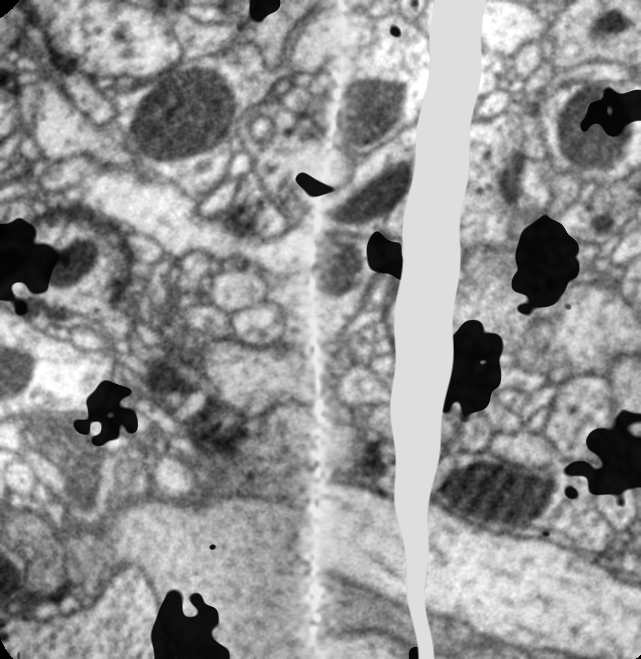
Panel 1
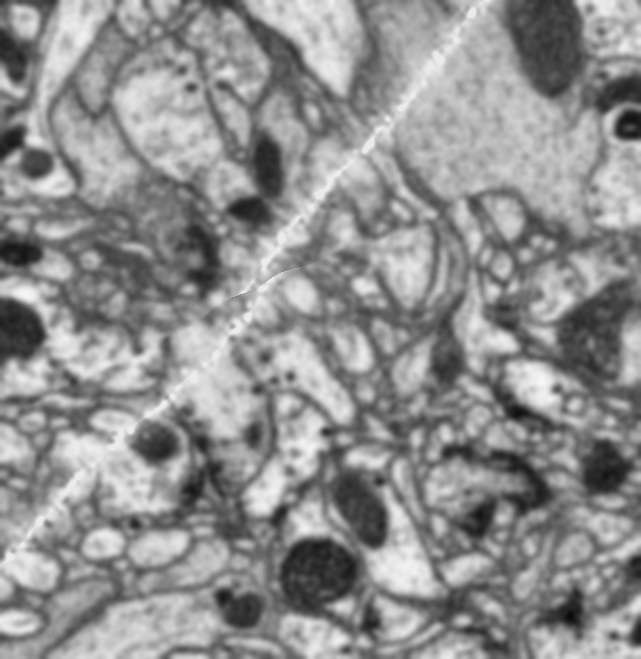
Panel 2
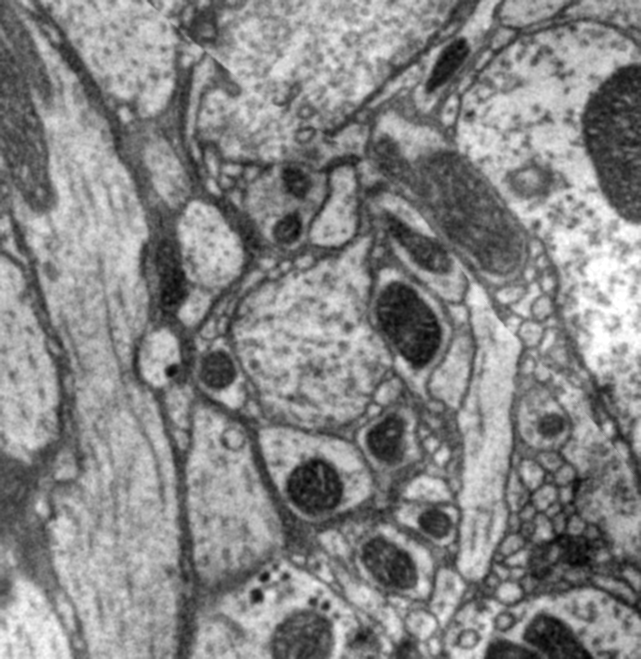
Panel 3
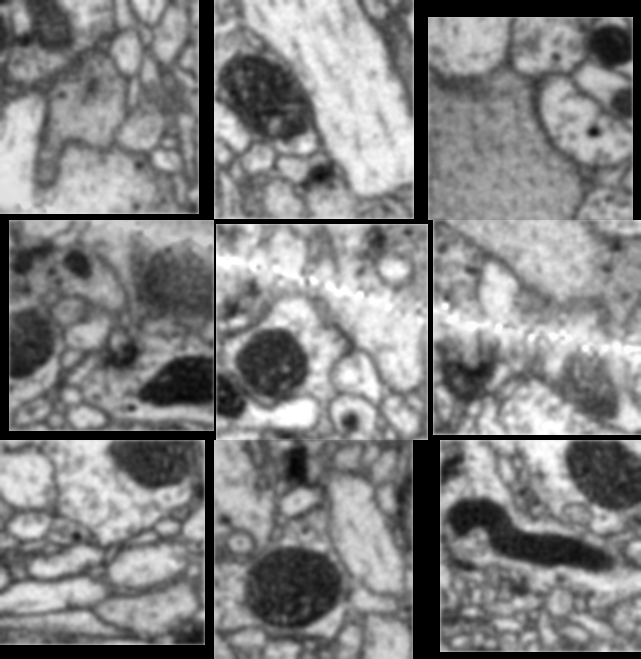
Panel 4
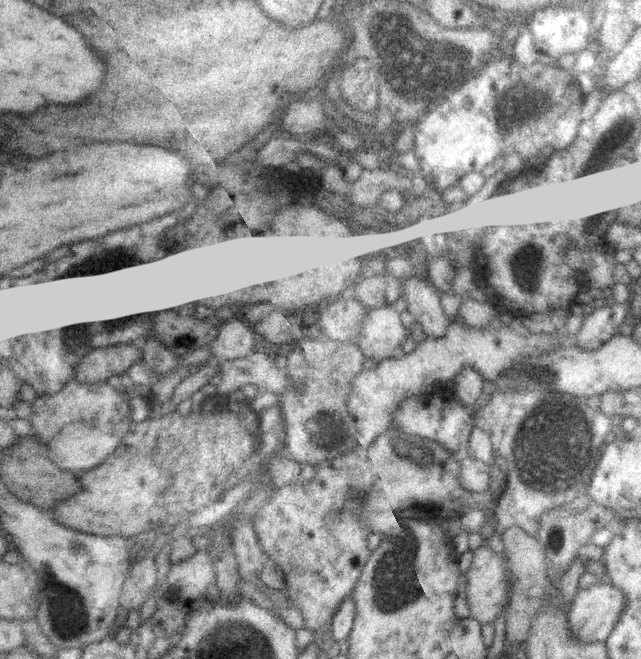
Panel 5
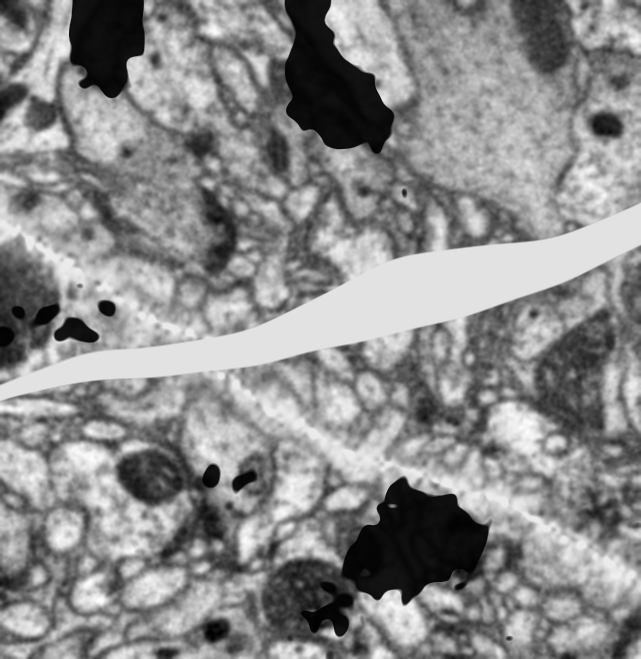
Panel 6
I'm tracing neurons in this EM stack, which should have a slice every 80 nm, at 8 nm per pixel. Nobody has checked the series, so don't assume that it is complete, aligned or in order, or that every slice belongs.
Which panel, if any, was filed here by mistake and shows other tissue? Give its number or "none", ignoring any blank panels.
3

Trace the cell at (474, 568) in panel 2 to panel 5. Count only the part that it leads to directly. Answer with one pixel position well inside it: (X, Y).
(599, 327)

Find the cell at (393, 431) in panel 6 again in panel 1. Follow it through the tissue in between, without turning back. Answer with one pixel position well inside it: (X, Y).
(194, 265)

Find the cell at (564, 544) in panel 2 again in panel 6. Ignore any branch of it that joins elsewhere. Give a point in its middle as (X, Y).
(566, 605)

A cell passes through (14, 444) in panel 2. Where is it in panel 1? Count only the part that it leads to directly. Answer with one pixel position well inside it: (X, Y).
(499, 23)

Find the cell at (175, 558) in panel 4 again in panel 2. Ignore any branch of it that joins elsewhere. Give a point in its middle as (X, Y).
(158, 547)

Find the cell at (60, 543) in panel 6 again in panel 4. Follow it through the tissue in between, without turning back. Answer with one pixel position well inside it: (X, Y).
(27, 527)

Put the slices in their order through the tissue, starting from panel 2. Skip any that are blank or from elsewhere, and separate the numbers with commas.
2, 6, 5, 1, 4

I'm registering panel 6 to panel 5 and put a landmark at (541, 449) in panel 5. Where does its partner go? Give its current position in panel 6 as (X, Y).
(299, 585)

